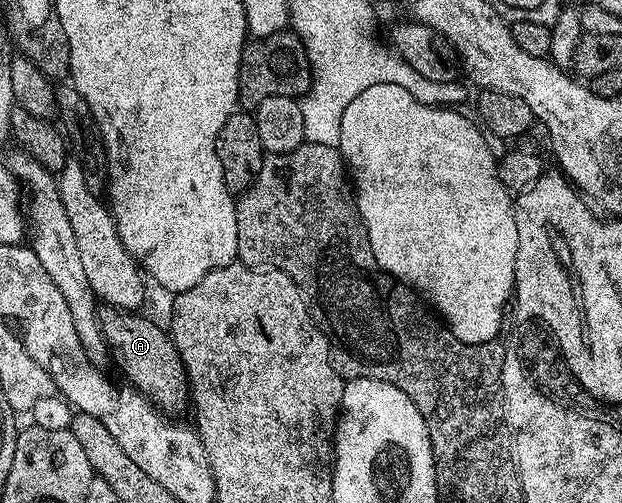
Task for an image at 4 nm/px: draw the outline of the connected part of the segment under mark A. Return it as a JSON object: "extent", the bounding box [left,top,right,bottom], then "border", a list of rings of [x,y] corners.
{"extent":[98,306,190,412],"border":[[[101,306],[98,311],[104,344],[110,352],[110,359],[120,366],[127,382],[140,394],[152,400],[161,412],[180,411],[190,403],[188,374],[182,357],[174,345],[171,334],[164,331],[144,313],[120,311],[117,307]]]}

